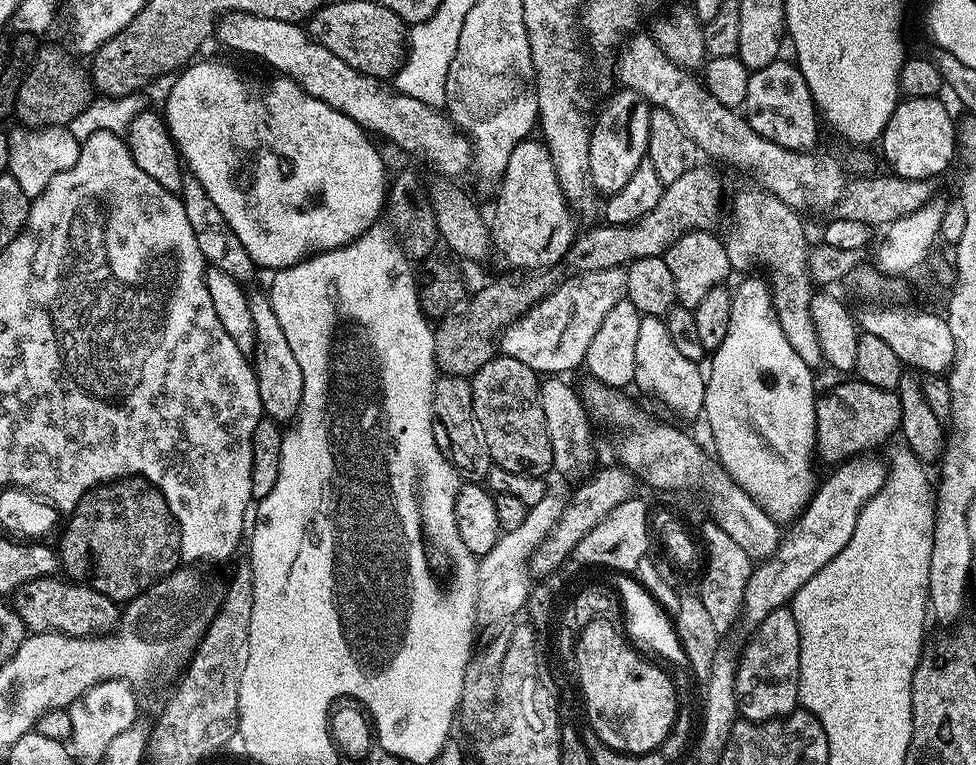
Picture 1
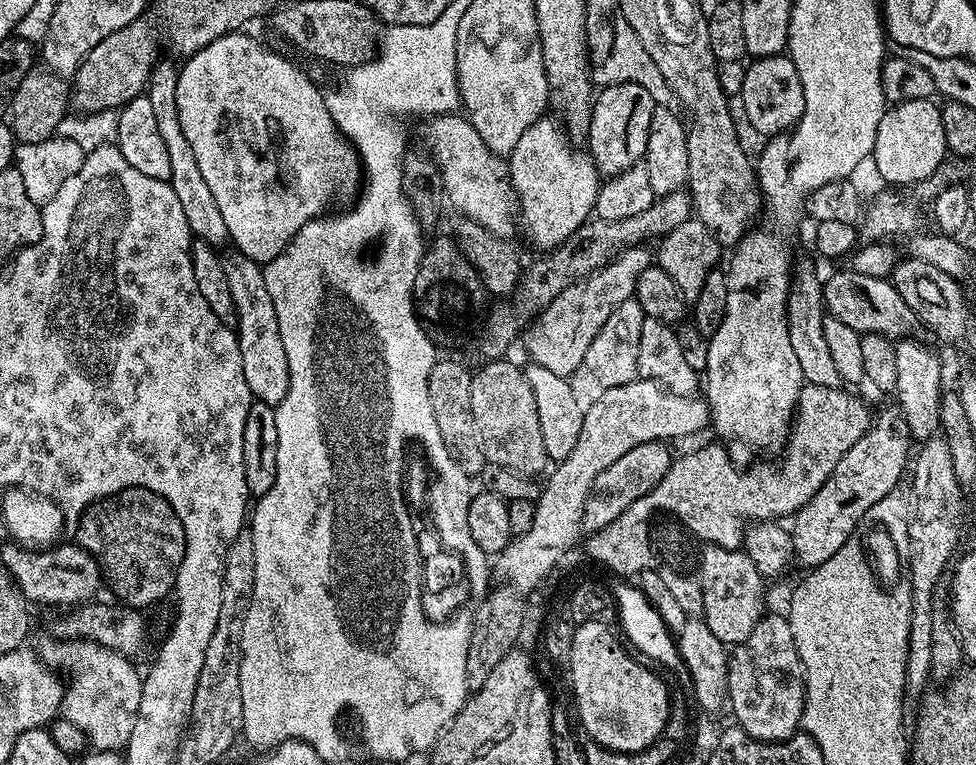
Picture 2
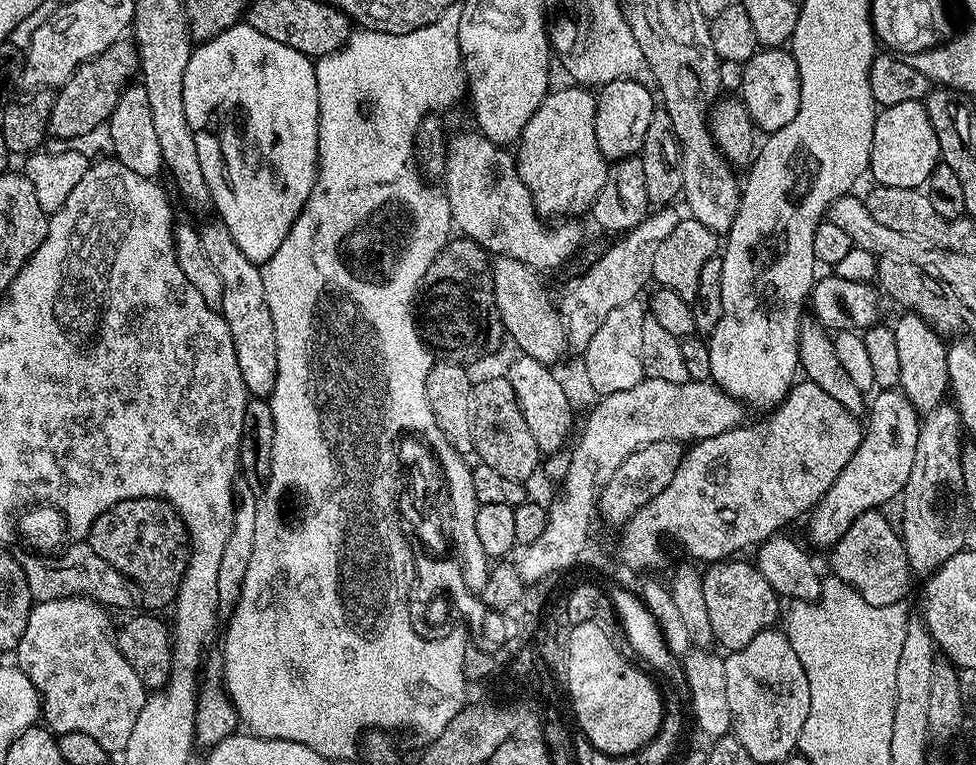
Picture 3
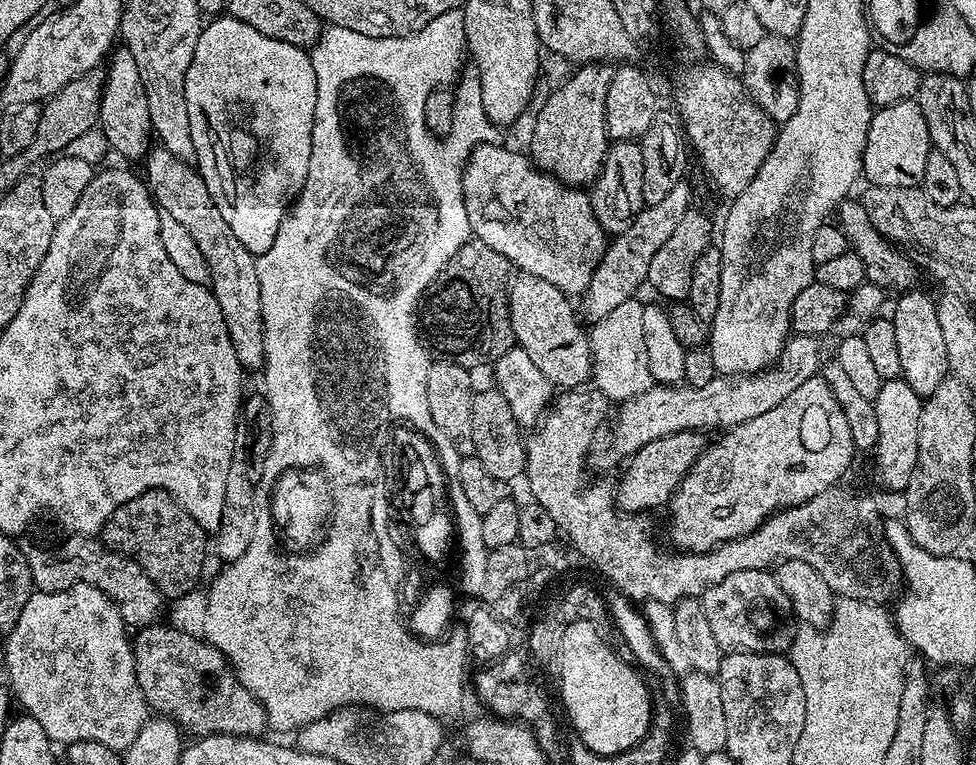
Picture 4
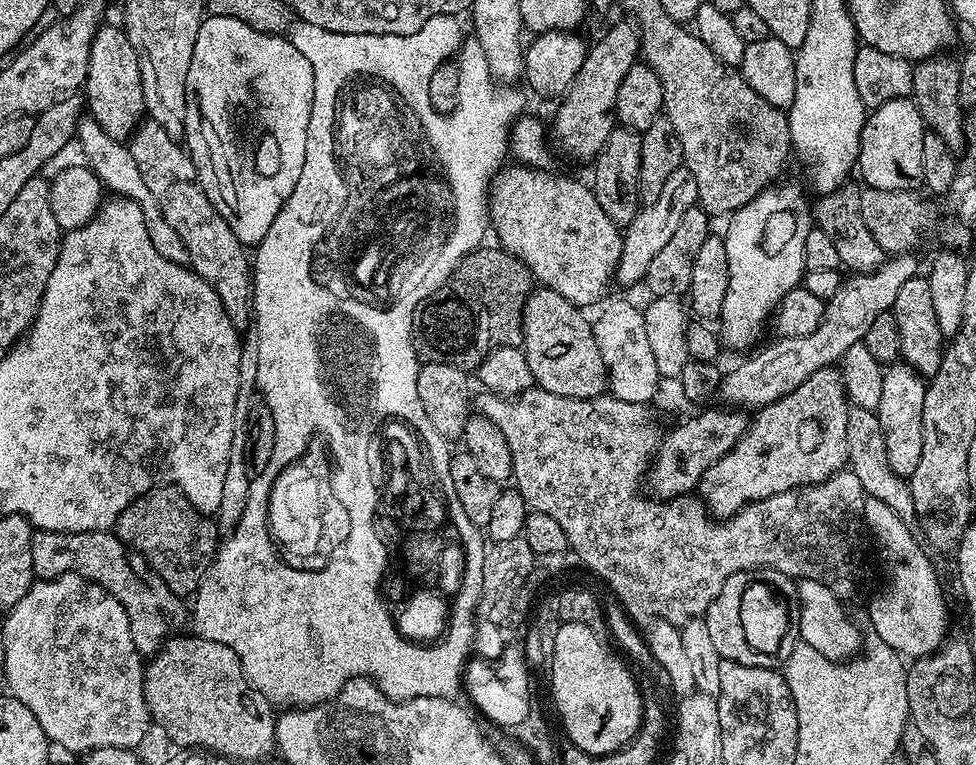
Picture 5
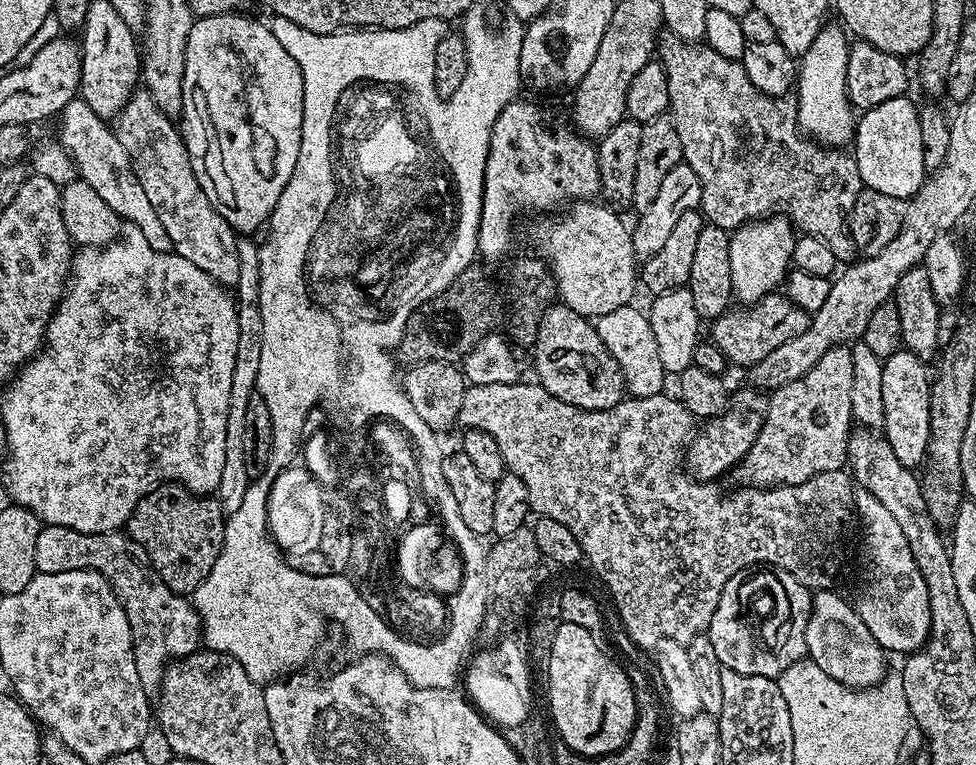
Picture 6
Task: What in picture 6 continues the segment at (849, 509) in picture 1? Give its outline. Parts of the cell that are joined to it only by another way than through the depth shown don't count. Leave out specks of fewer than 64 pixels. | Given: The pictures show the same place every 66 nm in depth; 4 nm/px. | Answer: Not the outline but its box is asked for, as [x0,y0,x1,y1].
[882,350,933,470]

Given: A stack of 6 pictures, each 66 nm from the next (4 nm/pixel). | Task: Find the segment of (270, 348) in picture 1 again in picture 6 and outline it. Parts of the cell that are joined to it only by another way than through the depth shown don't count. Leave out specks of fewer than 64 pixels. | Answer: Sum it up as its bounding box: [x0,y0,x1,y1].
[114,90,238,289]

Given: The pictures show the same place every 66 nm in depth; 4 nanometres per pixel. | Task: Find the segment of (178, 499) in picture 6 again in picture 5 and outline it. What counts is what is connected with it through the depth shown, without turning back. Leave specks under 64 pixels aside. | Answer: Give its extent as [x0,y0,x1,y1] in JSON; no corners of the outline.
[114,486,218,598]

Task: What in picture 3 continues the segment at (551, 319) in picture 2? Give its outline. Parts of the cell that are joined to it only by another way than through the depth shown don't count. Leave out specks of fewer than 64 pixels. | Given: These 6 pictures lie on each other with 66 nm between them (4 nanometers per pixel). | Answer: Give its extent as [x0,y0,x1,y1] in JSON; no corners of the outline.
[558,206,682,350]

